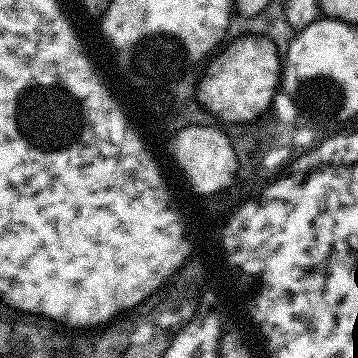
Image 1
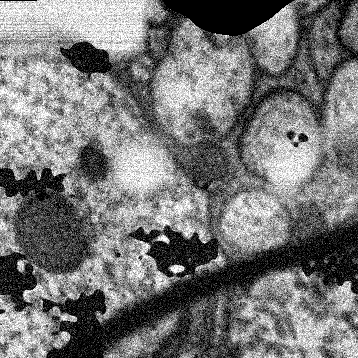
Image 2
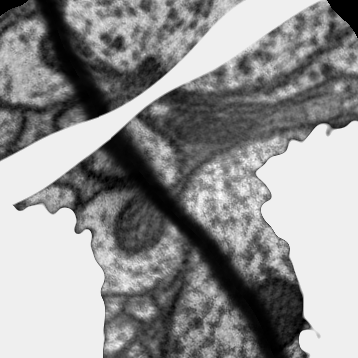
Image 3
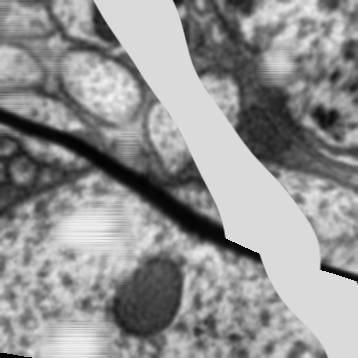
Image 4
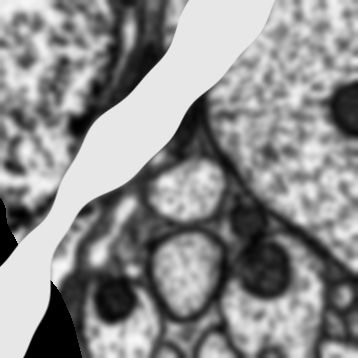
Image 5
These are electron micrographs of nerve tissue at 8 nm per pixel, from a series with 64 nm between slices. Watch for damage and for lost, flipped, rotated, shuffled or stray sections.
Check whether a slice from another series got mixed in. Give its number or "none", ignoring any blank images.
none

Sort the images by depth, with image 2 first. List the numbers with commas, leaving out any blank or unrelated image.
2, 4, 1, 3, 5

